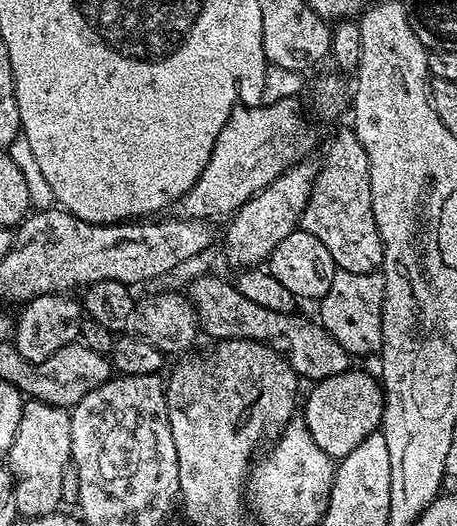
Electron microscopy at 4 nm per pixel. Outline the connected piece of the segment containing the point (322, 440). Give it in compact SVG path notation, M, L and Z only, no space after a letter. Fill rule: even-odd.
M351 367L344 373L324 378L313 388L306 397L304 416L308 431L312 439L316 439L316 447L320 447L320 451L341 459L347 457L365 437L379 432L386 398L377 376L369 377L357 367Z

